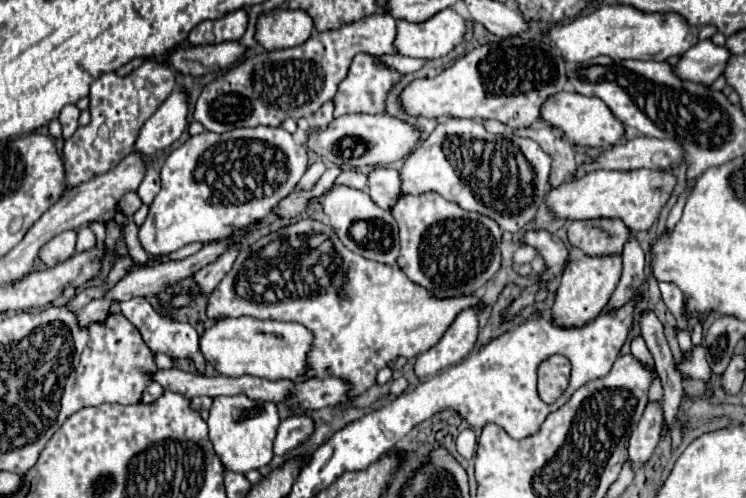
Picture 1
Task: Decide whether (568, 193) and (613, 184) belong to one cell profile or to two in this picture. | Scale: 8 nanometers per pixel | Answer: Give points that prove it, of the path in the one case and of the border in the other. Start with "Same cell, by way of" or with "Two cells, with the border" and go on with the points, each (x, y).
Same cell, by way of (589, 192)

